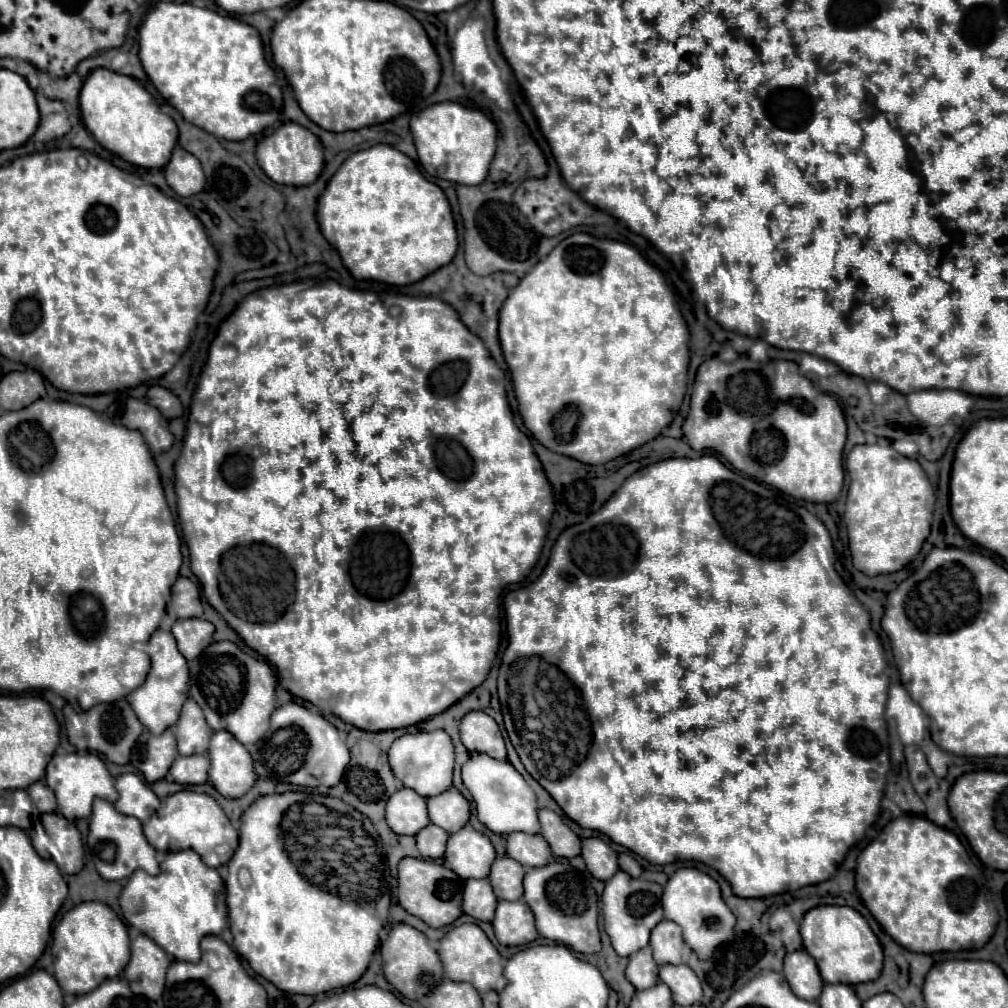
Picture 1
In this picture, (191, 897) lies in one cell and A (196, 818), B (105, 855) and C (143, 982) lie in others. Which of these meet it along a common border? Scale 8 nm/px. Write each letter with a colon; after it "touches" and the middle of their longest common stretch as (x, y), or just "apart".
A: touches (197, 855)
B: touches (146, 871)
C: touches (156, 944)

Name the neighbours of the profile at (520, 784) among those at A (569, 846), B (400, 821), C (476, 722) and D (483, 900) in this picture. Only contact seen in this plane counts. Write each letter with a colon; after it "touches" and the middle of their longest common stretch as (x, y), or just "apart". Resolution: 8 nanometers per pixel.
A: touches (539, 821)
B: apart
C: touches (489, 755)
D: apart

